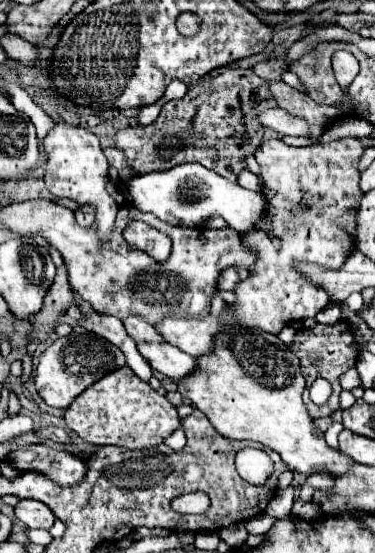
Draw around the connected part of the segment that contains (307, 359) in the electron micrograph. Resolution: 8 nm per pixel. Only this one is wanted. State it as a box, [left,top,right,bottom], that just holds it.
[290,320,358,420]

